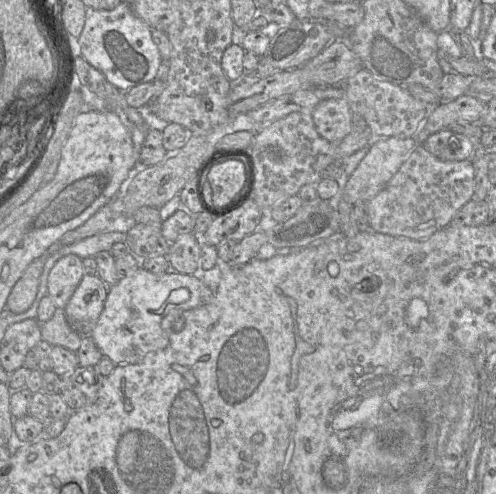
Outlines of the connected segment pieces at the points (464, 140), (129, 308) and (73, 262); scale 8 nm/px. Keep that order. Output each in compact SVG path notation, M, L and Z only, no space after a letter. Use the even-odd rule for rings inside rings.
M448 129L430 135L422 145L442 161L469 160L476 149L468 137Z
M139 267L133 274L108 288L103 311L89 337L103 356L116 365L138 363L148 353L162 350L169 344L169 336L161 327L163 316L173 308L190 310L198 306L205 286L194 275L175 271L154 274Z
M77 255L63 256L54 264L48 275L47 290L57 308L64 309L83 276L82 259Z

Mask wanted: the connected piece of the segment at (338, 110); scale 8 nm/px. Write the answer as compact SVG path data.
M345 98L320 102L312 111L319 135L329 142L339 142L352 130L352 112Z

